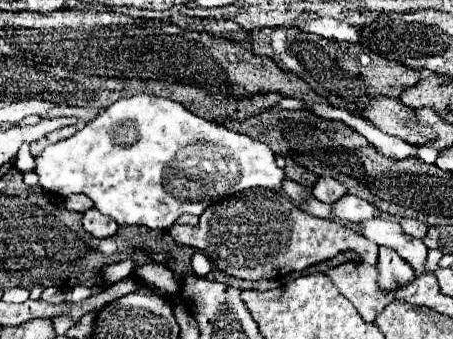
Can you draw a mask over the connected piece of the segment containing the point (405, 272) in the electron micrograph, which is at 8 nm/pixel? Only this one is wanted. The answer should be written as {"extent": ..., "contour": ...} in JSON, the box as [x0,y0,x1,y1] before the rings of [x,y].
{"extent":[378,247,416,293],"contour":[[[380,247],[378,253],[378,287],[384,293],[392,293],[416,279],[416,273],[412,267],[396,255],[396,251],[390,251],[388,247]]]}

